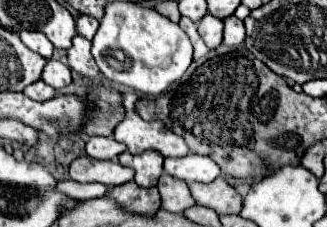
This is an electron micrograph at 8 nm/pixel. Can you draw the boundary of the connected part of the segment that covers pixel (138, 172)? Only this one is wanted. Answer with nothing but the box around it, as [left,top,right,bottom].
[119,150,163,188]

